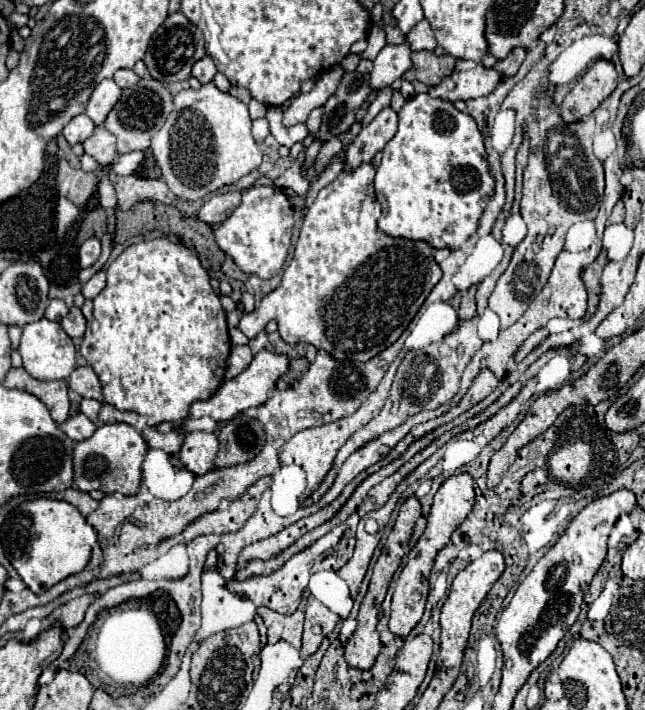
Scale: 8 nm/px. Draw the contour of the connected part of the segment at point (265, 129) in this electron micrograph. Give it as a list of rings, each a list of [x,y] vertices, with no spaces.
[[[256,119],[254,125],[252,125],[252,135],[258,143],[262,143],[268,135],[270,135],[270,125],[266,119]]]

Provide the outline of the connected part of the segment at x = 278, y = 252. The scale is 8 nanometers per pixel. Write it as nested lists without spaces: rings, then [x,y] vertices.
[[[260,185],[248,187],[242,195],[241,204],[232,215],[214,231],[218,247],[234,259],[234,263],[248,275],[258,275],[262,279],[270,279],[276,275],[284,261],[290,247],[294,225],[294,209],[288,197],[276,185]]]

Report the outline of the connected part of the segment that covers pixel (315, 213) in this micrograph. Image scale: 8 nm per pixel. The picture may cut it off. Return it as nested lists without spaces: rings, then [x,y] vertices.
[[[362,163],[352,173],[340,173],[318,193],[316,201],[304,217],[294,257],[284,269],[280,287],[268,293],[256,311],[245,313],[240,319],[238,329],[248,339],[254,339],[270,319],[276,319],[280,337],[286,343],[308,343],[316,349],[328,351],[340,361],[364,363],[390,347],[404,333],[404,329],[422,307],[424,299],[440,281],[442,269],[434,261],[434,253],[428,243],[400,237],[394,239],[378,227],[380,203],[376,201],[372,185],[374,175],[376,169],[372,163]]]

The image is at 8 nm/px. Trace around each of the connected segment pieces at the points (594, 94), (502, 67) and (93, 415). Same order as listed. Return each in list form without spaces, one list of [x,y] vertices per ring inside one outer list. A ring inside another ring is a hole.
[[[594,61],[574,89],[564,97],[560,105],[560,117],[566,123],[574,123],[584,115],[590,115],[600,103],[616,89],[618,77],[610,61]]]
[[[522,47],[512,49],[512,53],[510,53],[506,59],[498,61],[498,63],[494,65],[494,69],[496,69],[496,71],[498,71],[498,73],[504,77],[504,79],[514,77],[514,75],[518,73],[518,67],[522,65],[524,57],[526,57],[526,49],[522,49]]]
[[[84,399],[80,403],[80,411],[94,423],[98,423],[98,411],[100,411],[100,403],[94,401],[94,399]]]

